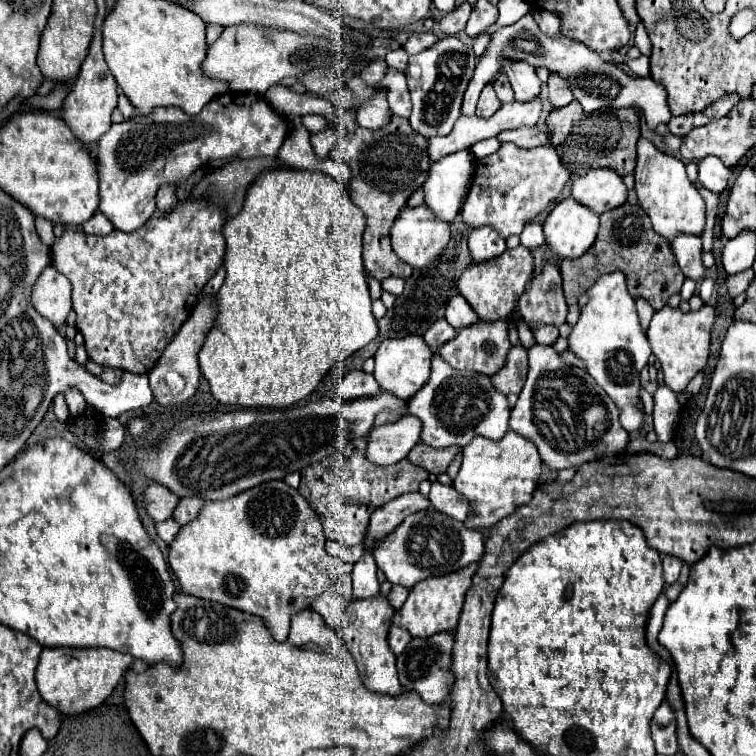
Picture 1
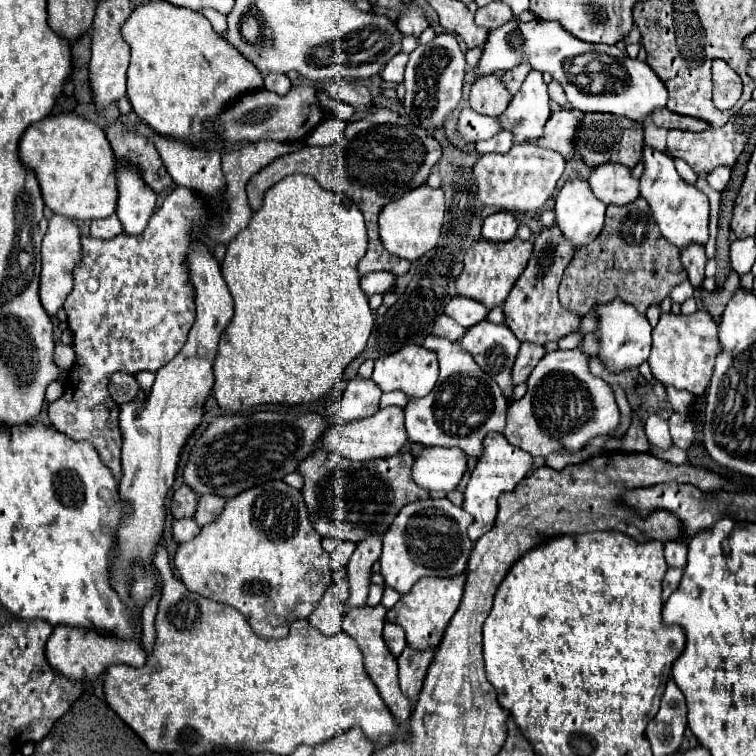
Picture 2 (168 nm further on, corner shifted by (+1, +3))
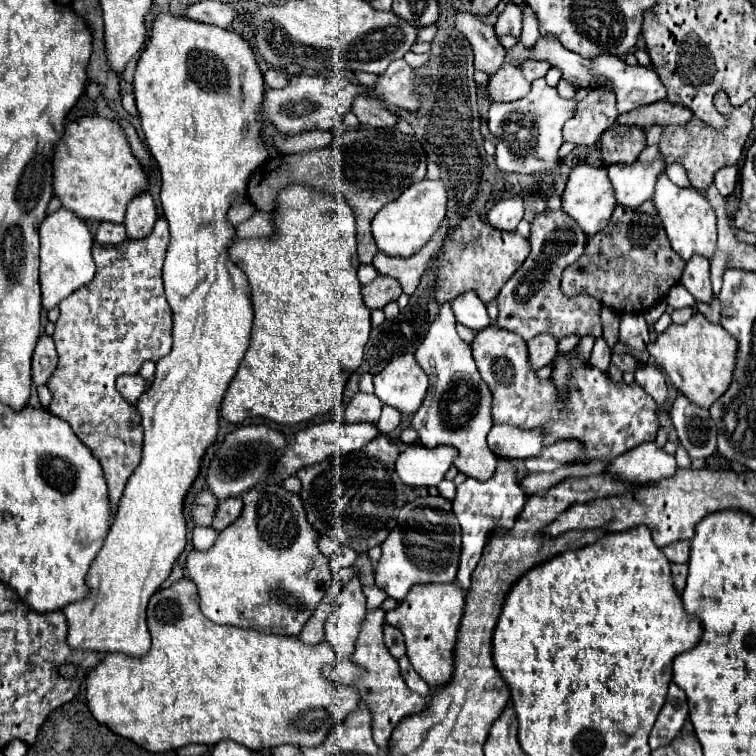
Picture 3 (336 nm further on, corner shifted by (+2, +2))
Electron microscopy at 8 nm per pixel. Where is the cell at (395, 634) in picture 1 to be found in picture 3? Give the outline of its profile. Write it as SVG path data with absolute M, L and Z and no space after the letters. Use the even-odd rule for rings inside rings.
M385 624L383 634L385 634L385 644L387 644L389 652L391 652L395 658L401 658L401 656L405 654L405 642L403 642L401 632L399 632L395 626Z

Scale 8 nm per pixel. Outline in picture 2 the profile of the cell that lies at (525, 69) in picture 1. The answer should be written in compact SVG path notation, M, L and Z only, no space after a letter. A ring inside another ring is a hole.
M530 73L514 95L510 105L502 115L498 115L498 123L504 131L510 131L514 143L526 143L532 139L540 139L544 133L544 125L550 117L550 97L542 73Z

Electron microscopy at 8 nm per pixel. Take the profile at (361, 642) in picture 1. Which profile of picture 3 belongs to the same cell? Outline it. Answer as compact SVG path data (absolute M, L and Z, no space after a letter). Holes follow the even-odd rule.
M383 608L367 610L365 620L361 622L359 636L357 636L357 642L355 642L355 652L353 652L351 658L353 658L353 662L357 662L359 666L363 666L367 670L367 674L359 682L359 696L361 696L361 702L369 708L371 718L373 718L373 740L379 748L385 750L393 728L405 716L421 712L427 706L427 698L417 696L403 682L403 678L399 674L399 664L389 654L389 650L383 642L383 626L385 626L385 610Z

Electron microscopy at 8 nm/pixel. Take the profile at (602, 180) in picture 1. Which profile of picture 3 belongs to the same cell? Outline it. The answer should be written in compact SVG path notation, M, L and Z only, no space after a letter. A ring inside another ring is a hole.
M633 162L631 166L611 164L607 166L607 176L615 190L617 202L629 208L637 208L637 204L651 200L655 180L663 170L665 170L663 162L655 162L655 164Z

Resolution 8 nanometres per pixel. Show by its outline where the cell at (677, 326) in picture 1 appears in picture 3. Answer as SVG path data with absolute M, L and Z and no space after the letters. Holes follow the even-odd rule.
M695 312L687 324L671 324L665 332L657 334L657 340L651 342L647 350L659 370L671 378L675 388L681 390L689 402L709 408L709 404L713 404L729 386L737 342L721 324L711 324L703 314Z

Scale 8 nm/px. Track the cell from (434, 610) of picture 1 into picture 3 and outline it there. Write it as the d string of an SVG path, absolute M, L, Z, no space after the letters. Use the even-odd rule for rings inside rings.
M455 582L453 584L417 584L409 590L407 598L397 604L395 610L387 612L385 620L391 626L397 626L405 632L405 646L407 656L413 668L423 676L423 680L435 688L445 684L453 672L453 646L457 636L457 626L463 616L465 606L465 590L461 590Z

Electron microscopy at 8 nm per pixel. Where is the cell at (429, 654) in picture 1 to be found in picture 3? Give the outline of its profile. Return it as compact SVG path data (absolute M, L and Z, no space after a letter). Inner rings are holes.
M401 656L401 658L399 658L399 666L401 666L401 676L403 676L405 684L407 684L413 692L417 692L419 696L427 696L431 688L429 688L429 684L413 670L413 666L411 666L411 662L409 662L407 656Z

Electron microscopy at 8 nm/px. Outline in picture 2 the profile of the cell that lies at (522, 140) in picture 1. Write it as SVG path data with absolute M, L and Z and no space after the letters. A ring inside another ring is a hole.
M560 109L552 113L544 127L544 137L534 141L540 147L548 147L570 159L574 155L574 139L576 139L576 129L582 123L582 115L576 109Z

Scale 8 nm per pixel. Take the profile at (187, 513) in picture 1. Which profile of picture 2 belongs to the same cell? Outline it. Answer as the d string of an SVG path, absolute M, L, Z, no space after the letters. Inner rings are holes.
M202 495L198 499L198 509L196 509L194 519L200 525L208 525L208 523L212 523L216 519L216 515L222 513L224 505L226 505L226 499L222 499L220 495Z

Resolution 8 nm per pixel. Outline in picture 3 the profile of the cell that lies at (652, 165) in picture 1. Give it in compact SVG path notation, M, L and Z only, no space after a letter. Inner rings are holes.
M663 172L657 178L655 184L655 194L653 194L653 204L659 212L659 218L665 226L667 238L671 242L671 248L683 258L689 260L693 254L711 258L715 252L715 240L717 240L717 226L715 226L715 212L705 200L703 192L697 192L695 188L679 188L669 180L669 176Z

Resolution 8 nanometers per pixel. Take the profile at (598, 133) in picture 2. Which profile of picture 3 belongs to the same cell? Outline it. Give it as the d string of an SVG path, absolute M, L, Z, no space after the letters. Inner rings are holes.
M613 126L605 130L599 138L599 148L609 164L633 164L639 152L645 148L645 130L639 126Z

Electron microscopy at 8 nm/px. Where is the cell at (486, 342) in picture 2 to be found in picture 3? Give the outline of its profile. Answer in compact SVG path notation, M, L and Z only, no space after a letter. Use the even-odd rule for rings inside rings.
M487 326L475 334L471 342L473 358L493 392L493 420L495 424L513 424L521 428L535 428L547 424L545 446L559 438L577 438L587 446L591 460L615 458L643 442L653 442L659 430L655 416L655 400L639 388L639 384L615 384L597 368L579 368L571 378L571 398L561 402L551 380L537 380L529 368L527 344L517 334Z

